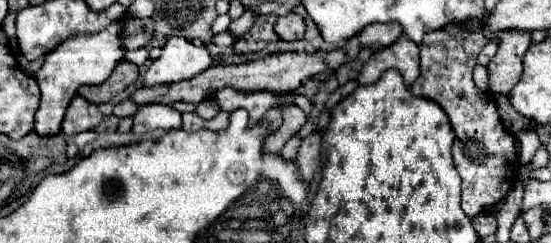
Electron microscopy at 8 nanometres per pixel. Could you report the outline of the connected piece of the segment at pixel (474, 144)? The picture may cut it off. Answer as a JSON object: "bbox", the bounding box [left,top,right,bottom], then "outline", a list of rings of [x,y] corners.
{"bbox":[411,29,517,217],"outline":[[[441,29],[425,35],[421,43],[421,75],[411,85],[413,95],[441,105],[457,135],[453,143],[453,159],[457,173],[463,179],[461,207],[467,217],[475,217],[485,207],[497,205],[513,187],[513,175],[517,175],[515,137],[503,127],[495,99],[473,83],[477,55],[485,43],[487,37],[483,31]]]}

